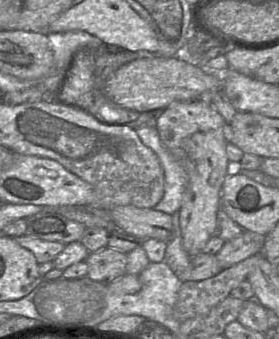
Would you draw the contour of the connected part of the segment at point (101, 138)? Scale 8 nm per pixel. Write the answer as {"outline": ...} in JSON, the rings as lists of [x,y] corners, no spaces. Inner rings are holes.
{"outline":[[[64,120],[60,122],[60,128],[49,127],[49,123],[47,123],[46,128],[54,129],[54,132],[57,133],[57,136],[34,136],[34,142],[32,143],[28,143],[27,141],[25,141],[25,143],[16,143],[16,153],[55,160],[58,163],[60,163],[63,167],[65,167],[68,171],[92,185],[94,188],[94,202],[90,203],[90,205],[83,206],[87,209],[102,209],[109,211],[113,207],[125,205],[133,205],[138,208],[153,208],[156,204],[158,204],[161,201],[164,195],[164,172],[159,158],[150,148],[148,148],[142,143],[135,129],[126,125],[106,124],[101,121],[98,122],[98,124],[102,126],[102,129],[94,129],[94,127],[86,128],[83,125],[70,124],[69,122]]]}

